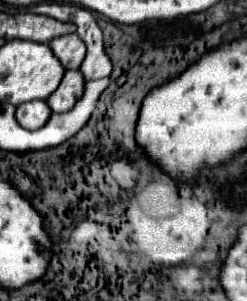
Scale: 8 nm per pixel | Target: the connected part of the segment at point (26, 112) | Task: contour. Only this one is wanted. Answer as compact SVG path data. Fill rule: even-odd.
M30 101L16 109L18 123L30 131L44 127L46 121L50 119L50 115L52 115L52 111L48 109L48 105L44 101Z

